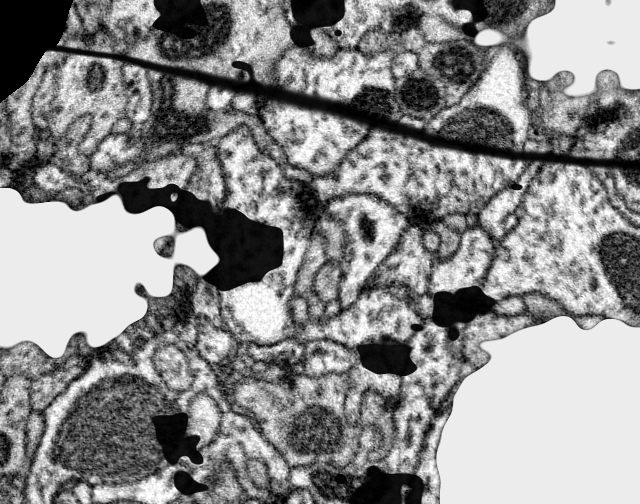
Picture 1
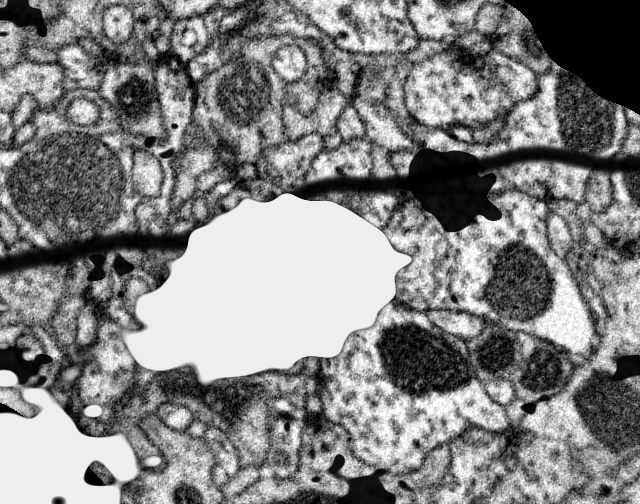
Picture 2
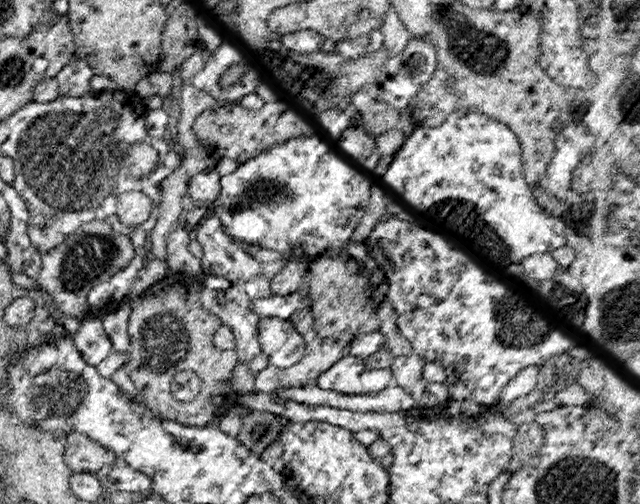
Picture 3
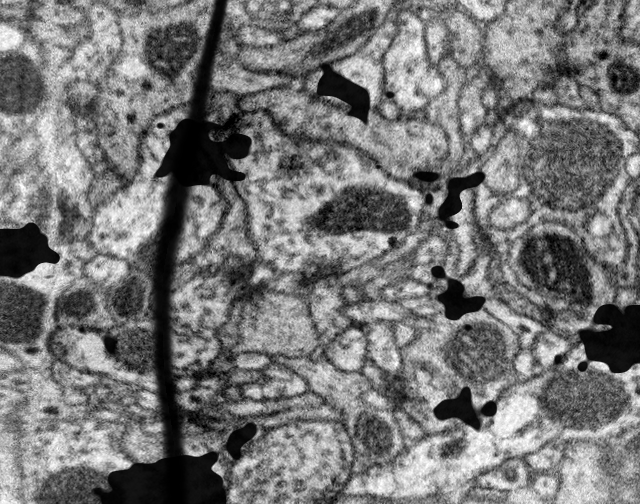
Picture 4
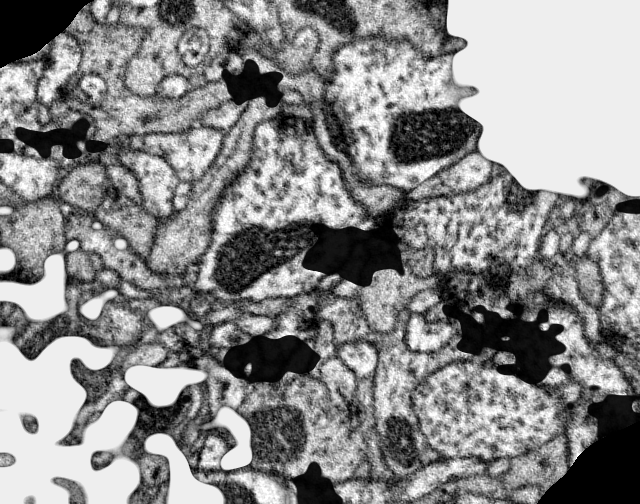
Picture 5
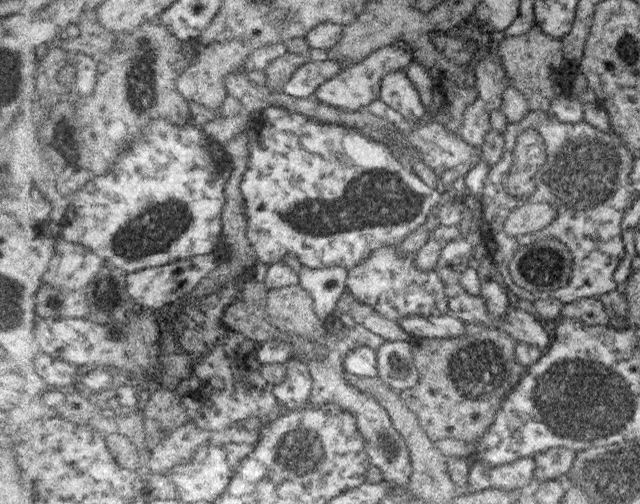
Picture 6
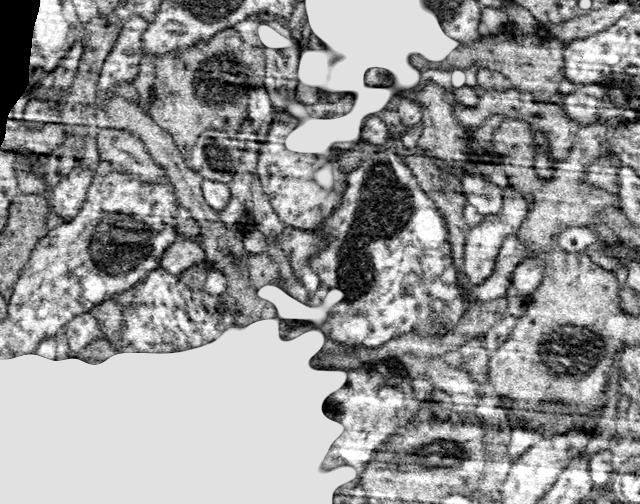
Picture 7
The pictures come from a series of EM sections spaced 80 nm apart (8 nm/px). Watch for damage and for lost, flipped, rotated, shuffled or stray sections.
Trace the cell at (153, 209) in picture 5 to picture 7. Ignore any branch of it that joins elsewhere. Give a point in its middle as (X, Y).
(480, 191)

